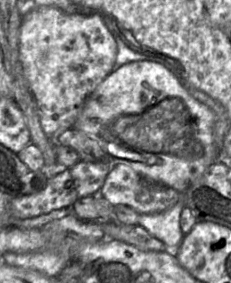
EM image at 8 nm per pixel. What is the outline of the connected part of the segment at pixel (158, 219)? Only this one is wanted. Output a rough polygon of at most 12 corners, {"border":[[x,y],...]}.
{"border":[[185,194],[168,210],[139,216],[139,226],[176,250],[184,234]]}

